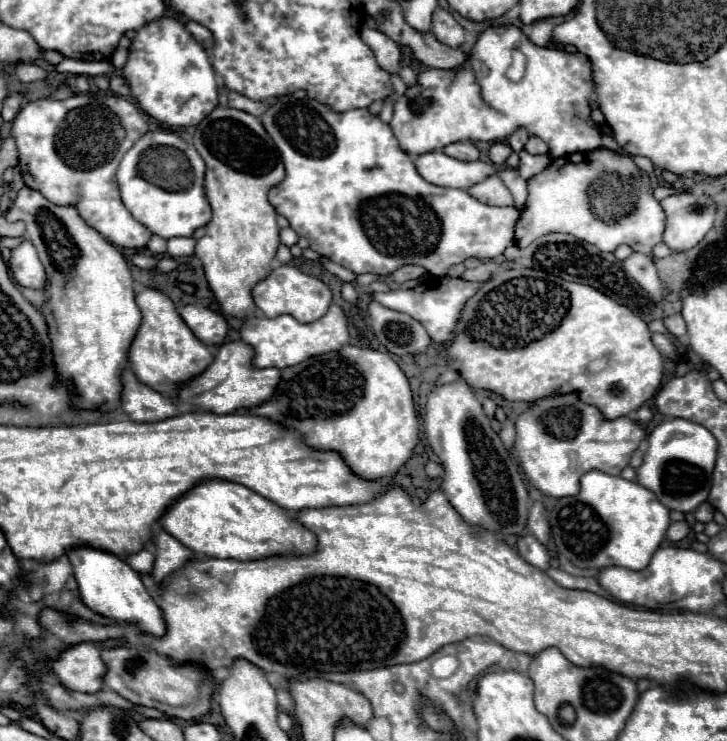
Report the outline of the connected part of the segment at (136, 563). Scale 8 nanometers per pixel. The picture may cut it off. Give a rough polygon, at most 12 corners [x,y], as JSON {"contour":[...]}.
{"contour":[[141,548],[123,560],[139,574],[151,574],[153,550]]}

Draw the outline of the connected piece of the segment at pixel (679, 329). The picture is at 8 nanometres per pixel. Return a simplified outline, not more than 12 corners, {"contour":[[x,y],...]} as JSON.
{"contour":[[681,314],[665,316],[663,324],[671,334],[681,336],[685,320]]}

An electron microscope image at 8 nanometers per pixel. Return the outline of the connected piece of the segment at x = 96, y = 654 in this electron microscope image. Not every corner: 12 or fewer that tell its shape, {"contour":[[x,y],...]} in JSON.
{"contour":[[93,642],[65,650],[55,662],[69,690],[103,688],[105,662]]}

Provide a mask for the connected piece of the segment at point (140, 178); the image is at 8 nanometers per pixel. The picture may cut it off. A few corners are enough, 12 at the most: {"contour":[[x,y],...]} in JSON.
{"contour":[[147,132],[117,182],[161,238],[211,220],[205,162],[181,136]]}

